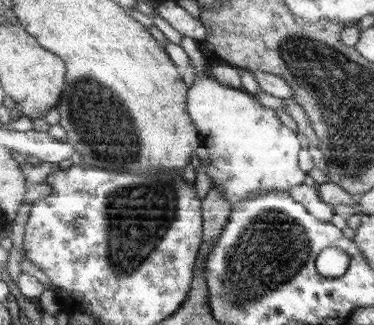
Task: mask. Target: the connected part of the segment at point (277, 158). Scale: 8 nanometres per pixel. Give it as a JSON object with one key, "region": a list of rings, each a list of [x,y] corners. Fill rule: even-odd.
{"region":[[[205,72],[189,88],[188,111],[201,134],[202,145],[207,149],[210,163],[204,165],[213,187],[220,187],[233,206],[245,201],[254,193],[271,190],[289,191],[304,184],[306,173],[298,164],[298,154],[304,148],[302,140],[292,128],[280,122],[274,110],[260,106],[256,98],[244,89],[230,88]]]}

